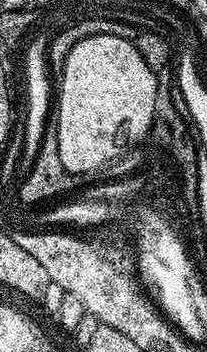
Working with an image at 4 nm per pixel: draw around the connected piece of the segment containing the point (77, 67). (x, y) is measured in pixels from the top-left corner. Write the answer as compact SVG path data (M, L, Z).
M89 35L75 44L71 53L67 53L59 74L61 92L58 90L55 95L55 134L59 137L59 157L72 175L84 177L88 171L101 171L104 168L103 161L109 156L126 153L137 147L135 141L145 132L157 76L147 61L143 61L135 43L114 35Z

